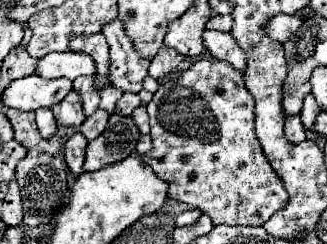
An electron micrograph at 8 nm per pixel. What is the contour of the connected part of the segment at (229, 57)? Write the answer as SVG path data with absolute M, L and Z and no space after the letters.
M204 31L204 47L210 51L212 57L216 59L224 59L228 61L232 67L244 71L244 53L242 49L236 45L236 39L230 33L222 33L222 31Z

